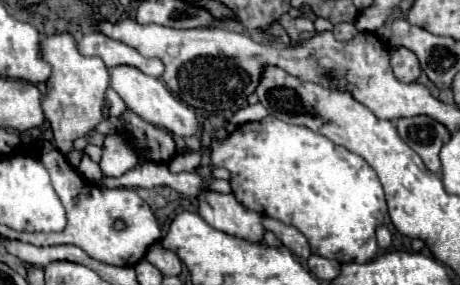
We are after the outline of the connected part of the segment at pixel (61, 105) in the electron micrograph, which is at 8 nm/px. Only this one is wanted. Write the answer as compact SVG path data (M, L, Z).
M53 34L41 42L43 58L51 64L53 74L47 80L47 94L43 100L45 118L51 122L55 134L55 146L67 154L71 150L71 142L79 136L85 136L93 130L101 120L109 116L105 92L111 84L109 68L101 58L85 58L77 52L75 40L69 34Z

